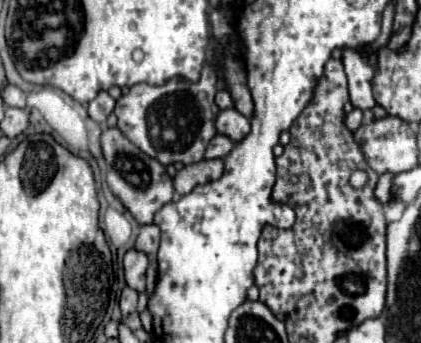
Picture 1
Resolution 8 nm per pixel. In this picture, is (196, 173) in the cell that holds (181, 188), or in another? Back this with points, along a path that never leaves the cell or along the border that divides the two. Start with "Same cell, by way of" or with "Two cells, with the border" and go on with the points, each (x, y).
Same cell, by way of (186, 177)

